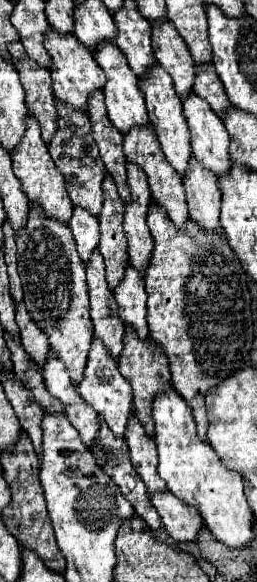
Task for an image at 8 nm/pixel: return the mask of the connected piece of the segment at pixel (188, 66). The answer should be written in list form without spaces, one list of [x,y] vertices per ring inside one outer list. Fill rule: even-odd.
[[[171,22],[153,26],[153,50],[161,68],[173,78],[179,98],[187,98],[193,92],[195,62],[193,56]]]

